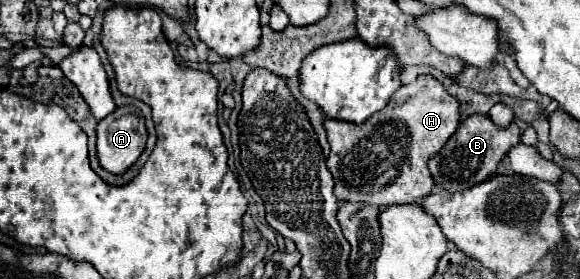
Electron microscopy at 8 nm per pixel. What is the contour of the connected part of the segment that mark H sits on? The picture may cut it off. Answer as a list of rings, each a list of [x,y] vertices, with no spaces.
[[[420,75],[414,83],[400,87],[388,105],[362,125],[324,119],[330,145],[326,165],[334,177],[336,199],[378,207],[418,203],[430,195],[434,187],[430,171],[426,169],[428,159],[454,135],[458,123],[458,101],[450,97],[432,75]]]

